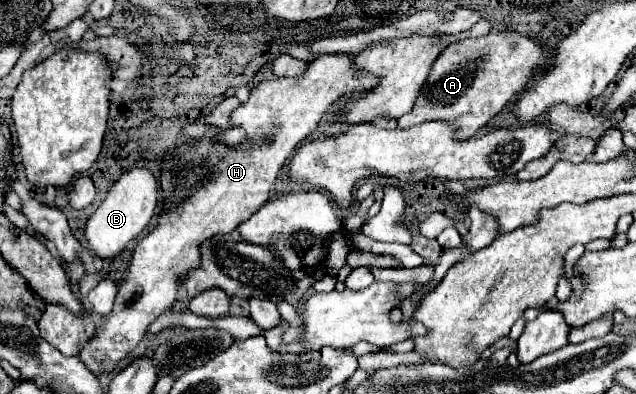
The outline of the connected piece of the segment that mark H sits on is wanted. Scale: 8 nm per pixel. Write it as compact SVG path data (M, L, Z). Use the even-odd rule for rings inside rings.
M322 54L310 62L306 72L298 78L276 78L258 84L250 100L232 112L232 126L242 126L248 134L248 142L240 144L236 150L208 138L190 140L176 150L184 164L202 164L210 168L210 174L206 184L196 188L184 202L164 210L158 218L158 226L134 248L132 262L118 286L120 290L112 312L102 318L96 334L78 348L78 358L90 372L96 376L110 374L116 364L138 346L150 322L176 300L180 288L176 284L178 278L190 268L200 266L198 246L210 236L230 234L268 200L270 186L294 148L316 130L316 124L338 98L356 90L376 88L374 84L380 82L380 76L360 72L352 64L352 58L352 54ZM266 134L272 136L272 144L264 144Z

